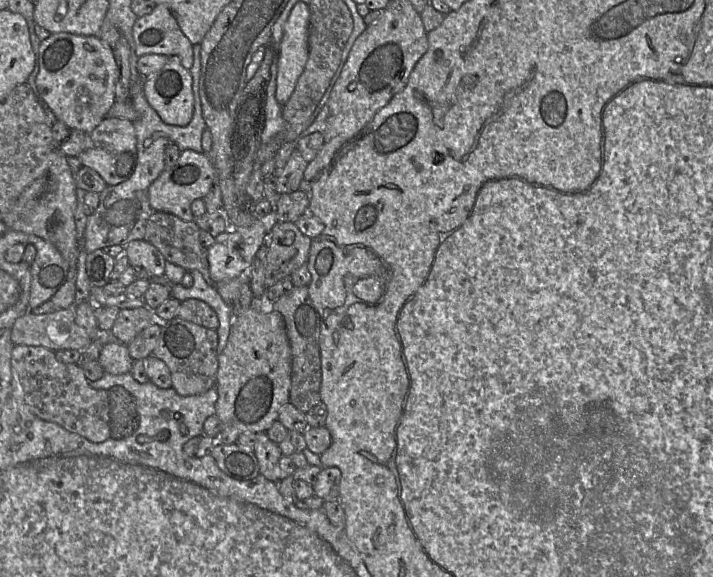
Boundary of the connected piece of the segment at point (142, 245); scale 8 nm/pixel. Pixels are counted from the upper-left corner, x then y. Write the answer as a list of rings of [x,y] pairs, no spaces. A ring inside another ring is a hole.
[[[133,240],[124,246],[124,251],[130,265],[145,269],[152,277],[165,275],[165,258],[147,241]]]

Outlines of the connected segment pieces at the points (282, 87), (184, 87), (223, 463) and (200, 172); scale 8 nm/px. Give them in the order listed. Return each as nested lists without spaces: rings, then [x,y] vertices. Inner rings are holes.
[[[297,2],[284,26],[279,44],[276,99],[284,106],[290,99],[308,59],[309,7]]]
[[[178,56],[169,57],[164,67],[143,77],[143,92],[149,105],[164,123],[185,127],[191,122],[194,113],[192,76],[190,71],[182,66]]]
[[[237,443],[218,444],[212,448],[210,455],[222,472],[236,480],[252,480],[260,474],[254,451]]]
[[[193,150],[182,151],[174,166],[165,167],[160,176],[149,187],[149,203],[156,212],[165,212],[179,217],[184,221],[196,219],[191,211],[191,204],[203,199],[215,183],[215,168],[205,153]]]

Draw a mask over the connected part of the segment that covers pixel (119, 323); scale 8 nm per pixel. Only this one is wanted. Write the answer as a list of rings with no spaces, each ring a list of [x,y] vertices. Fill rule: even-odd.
[[[147,306],[122,309],[113,324],[111,334],[116,341],[128,345],[141,331],[156,321],[155,311]]]

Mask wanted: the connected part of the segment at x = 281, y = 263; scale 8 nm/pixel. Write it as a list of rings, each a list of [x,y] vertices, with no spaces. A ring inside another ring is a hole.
[[[277,222],[269,234],[266,244],[269,248],[265,268],[265,286],[271,287],[307,264],[312,239],[304,235],[293,222]]]

